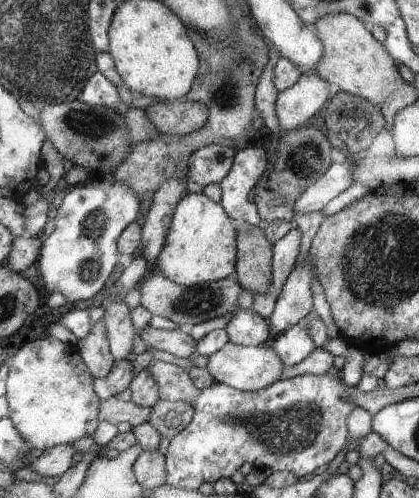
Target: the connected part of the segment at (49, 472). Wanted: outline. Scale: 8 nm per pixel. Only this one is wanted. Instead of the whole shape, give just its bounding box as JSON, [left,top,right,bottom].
[29,444,77,476]

